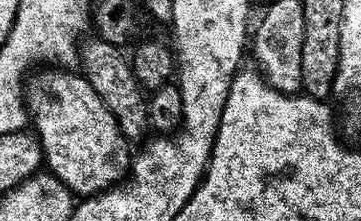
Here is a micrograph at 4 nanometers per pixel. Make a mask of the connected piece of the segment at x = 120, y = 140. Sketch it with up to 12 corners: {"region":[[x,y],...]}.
{"region":[[36,72],[25,101],[72,194],[126,178],[133,149],[83,75]]}

